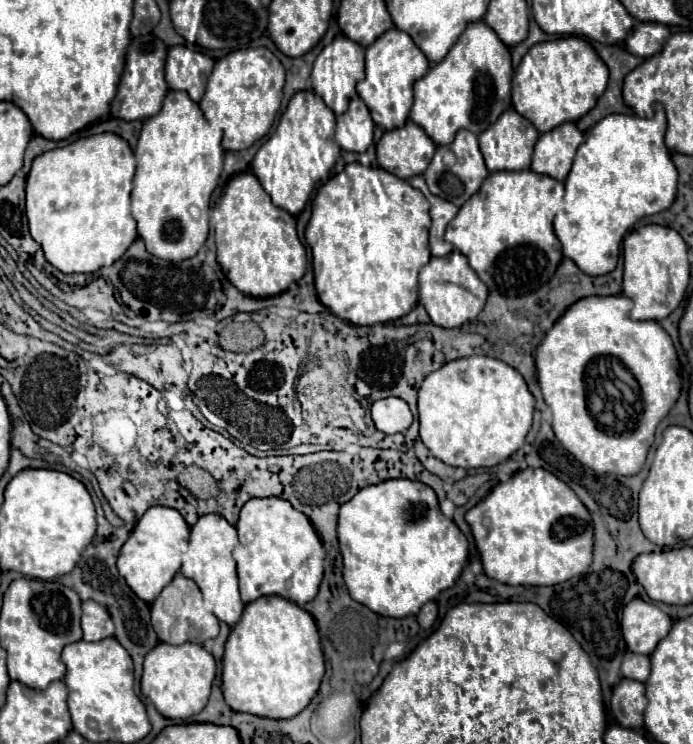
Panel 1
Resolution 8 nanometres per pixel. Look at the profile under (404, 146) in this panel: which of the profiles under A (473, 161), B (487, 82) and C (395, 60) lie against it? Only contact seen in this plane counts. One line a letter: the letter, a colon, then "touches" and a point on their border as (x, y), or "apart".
A: touches (430, 160)
B: touches (423, 130)
C: touches (398, 126)

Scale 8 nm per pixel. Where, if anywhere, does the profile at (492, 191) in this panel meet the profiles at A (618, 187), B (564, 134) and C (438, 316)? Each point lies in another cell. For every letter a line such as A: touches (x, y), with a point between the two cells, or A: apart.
A: touches (553, 219)
B: touches (544, 174)
C: touches (472, 268)

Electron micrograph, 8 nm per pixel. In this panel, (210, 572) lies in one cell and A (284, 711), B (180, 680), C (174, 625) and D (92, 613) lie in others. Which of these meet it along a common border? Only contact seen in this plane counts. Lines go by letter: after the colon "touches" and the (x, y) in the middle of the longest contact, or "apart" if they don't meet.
A: touches (239, 617)
B: apart
C: touches (202, 595)
D: apart

